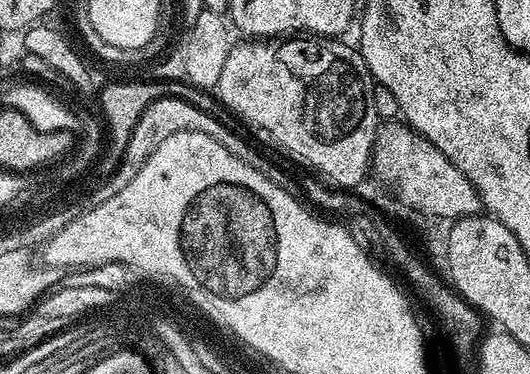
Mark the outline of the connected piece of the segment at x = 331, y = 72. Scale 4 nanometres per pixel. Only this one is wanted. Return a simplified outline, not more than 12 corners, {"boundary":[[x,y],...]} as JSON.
{"boundary":[[338,37],[239,40],[217,97],[359,188],[376,81]]}

